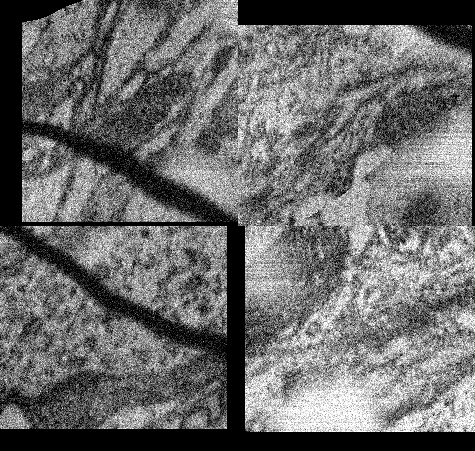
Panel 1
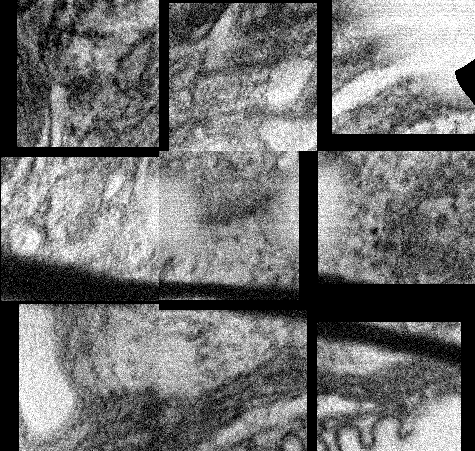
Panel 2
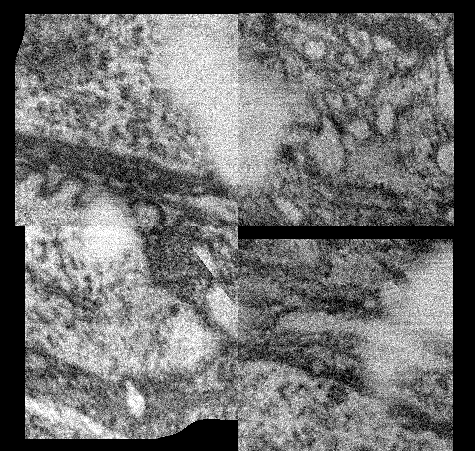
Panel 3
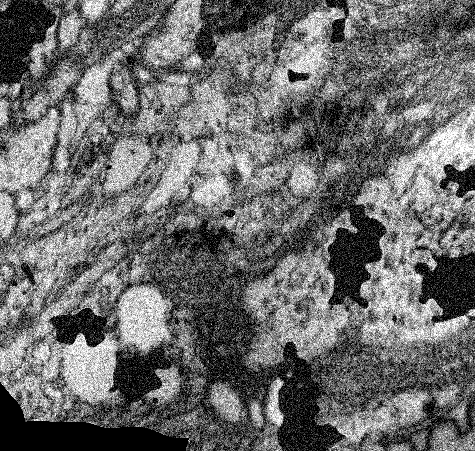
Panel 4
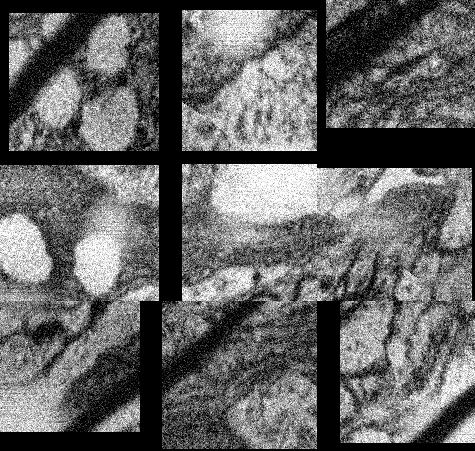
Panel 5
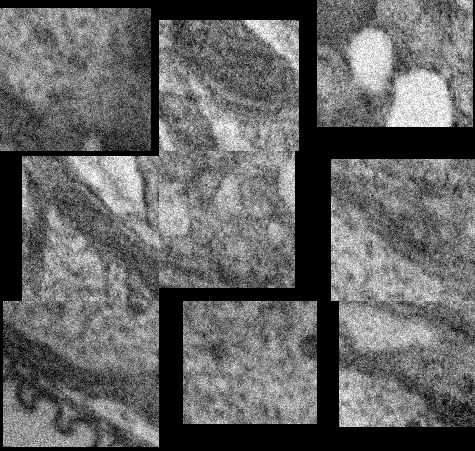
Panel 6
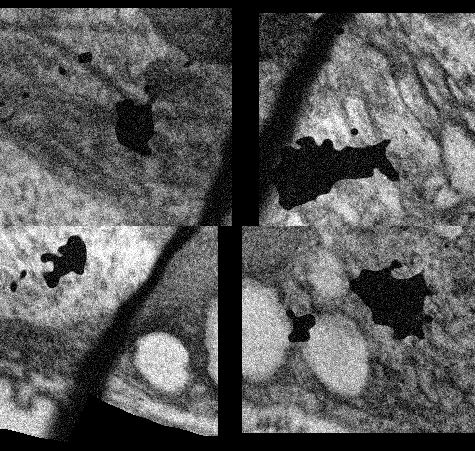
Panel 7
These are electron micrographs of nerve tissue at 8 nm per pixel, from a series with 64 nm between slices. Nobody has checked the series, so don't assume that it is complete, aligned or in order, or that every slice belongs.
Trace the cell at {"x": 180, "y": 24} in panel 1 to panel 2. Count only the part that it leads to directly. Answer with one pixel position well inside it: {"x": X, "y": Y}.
{"x": 103, "y": 22}

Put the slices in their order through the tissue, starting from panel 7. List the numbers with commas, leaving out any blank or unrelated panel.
7, 5, 4, 1, 6, 3, 2

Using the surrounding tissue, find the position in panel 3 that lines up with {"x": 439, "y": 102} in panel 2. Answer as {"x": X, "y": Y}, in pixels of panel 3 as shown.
{"x": 266, "y": 347}

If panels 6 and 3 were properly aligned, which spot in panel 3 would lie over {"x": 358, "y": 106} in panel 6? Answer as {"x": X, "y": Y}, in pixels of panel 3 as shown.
{"x": 219, "y": 353}

